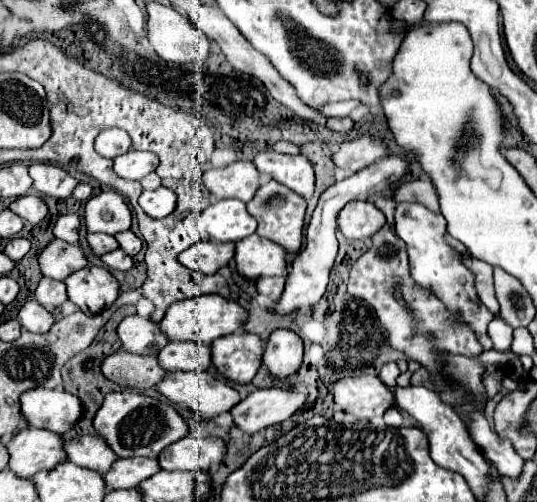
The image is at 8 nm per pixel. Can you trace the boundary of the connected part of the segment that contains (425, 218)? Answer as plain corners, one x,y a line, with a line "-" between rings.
397,203
395,211
395,229
397,235
407,243
407,253
409,253
409,267
411,275
417,285
429,287
435,291
435,295
447,303
451,311
461,311
463,321
469,323
477,331
477,339
481,339
481,345
485,351
493,349
493,343
487,335
487,325
493,319
493,313
479,301
473,285
473,273
459,261
459,253
453,251
443,235
445,231
445,219
441,213
433,213
427,207
421,207
419,203

